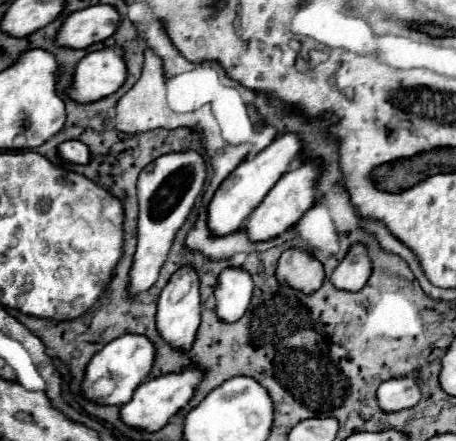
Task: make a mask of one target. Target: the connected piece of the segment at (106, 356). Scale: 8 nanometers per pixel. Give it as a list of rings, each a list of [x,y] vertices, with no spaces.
[[[127,333],[123,337],[117,337],[111,343],[107,343],[99,353],[95,353],[95,357],[91,359],[91,363],[87,365],[87,375],[85,375],[85,381],[83,381],[83,389],[85,387],[91,387],[101,377],[115,379],[117,381],[117,387],[111,391],[109,397],[99,399],[99,403],[101,405],[125,405],[127,401],[131,401],[135,389],[143,381],[147,381],[147,377],[151,373],[151,367],[155,363],[155,355],[157,355],[157,349],[151,343],[151,339],[145,337],[145,335]]]

